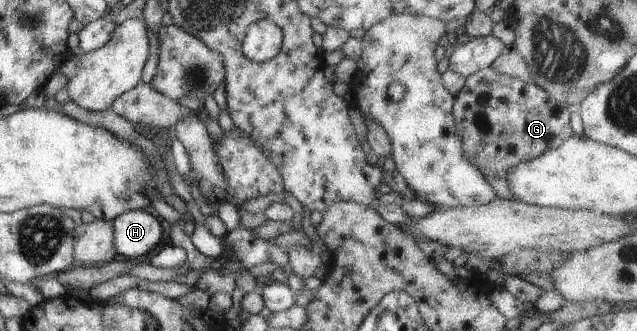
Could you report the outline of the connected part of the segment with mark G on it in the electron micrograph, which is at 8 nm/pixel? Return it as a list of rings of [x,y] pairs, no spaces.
[[[486,67],[464,79],[463,87],[454,95],[452,114],[463,155],[485,179],[497,175],[505,180],[509,167],[535,159],[572,136],[569,128],[571,112],[567,106],[556,102],[533,82],[523,83],[521,79],[501,75]]]

